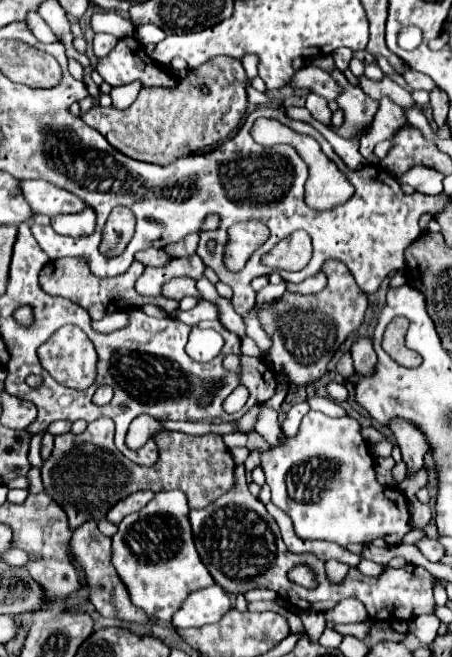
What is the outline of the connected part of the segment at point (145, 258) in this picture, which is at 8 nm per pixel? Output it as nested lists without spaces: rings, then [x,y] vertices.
[[[146,249],[138,251],[135,259],[143,263],[145,266],[164,266],[171,257],[163,251],[163,249]]]

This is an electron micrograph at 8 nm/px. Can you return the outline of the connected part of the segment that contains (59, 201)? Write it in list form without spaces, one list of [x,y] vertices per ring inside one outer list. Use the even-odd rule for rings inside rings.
[[[21,181],[21,191],[35,213],[49,217],[63,213],[81,213],[87,207],[83,199],[49,181]]]

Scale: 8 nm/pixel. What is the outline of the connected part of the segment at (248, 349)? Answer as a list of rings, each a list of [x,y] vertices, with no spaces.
[[[245,336],[241,340],[241,352],[245,355],[264,358],[265,356],[261,353],[261,350],[257,347],[255,341],[248,336]]]

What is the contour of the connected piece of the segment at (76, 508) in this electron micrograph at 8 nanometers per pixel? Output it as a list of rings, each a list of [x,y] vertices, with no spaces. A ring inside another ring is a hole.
[[[101,417],[93,423],[89,423],[81,435],[73,435],[73,433],[57,435],[55,437],[55,449],[53,449],[51,457],[41,467],[45,493],[67,513],[69,527],[77,529],[85,521],[99,521],[101,517],[107,515],[107,511],[117,501],[125,499],[131,493],[143,491],[143,489],[151,489],[155,493],[169,491],[169,489],[181,489],[187,495],[191,509],[207,507],[217,497],[221,497],[233,489],[233,485],[235,485],[235,461],[233,461],[231,453],[227,453],[227,447],[223,443],[221,435],[211,435],[211,433],[209,435],[187,435],[181,431],[161,431],[155,435],[155,441],[159,447],[159,459],[155,465],[145,467],[145,465],[131,463],[125,455],[121,455],[121,451],[117,451],[115,443],[113,443],[113,421],[109,417]]]

